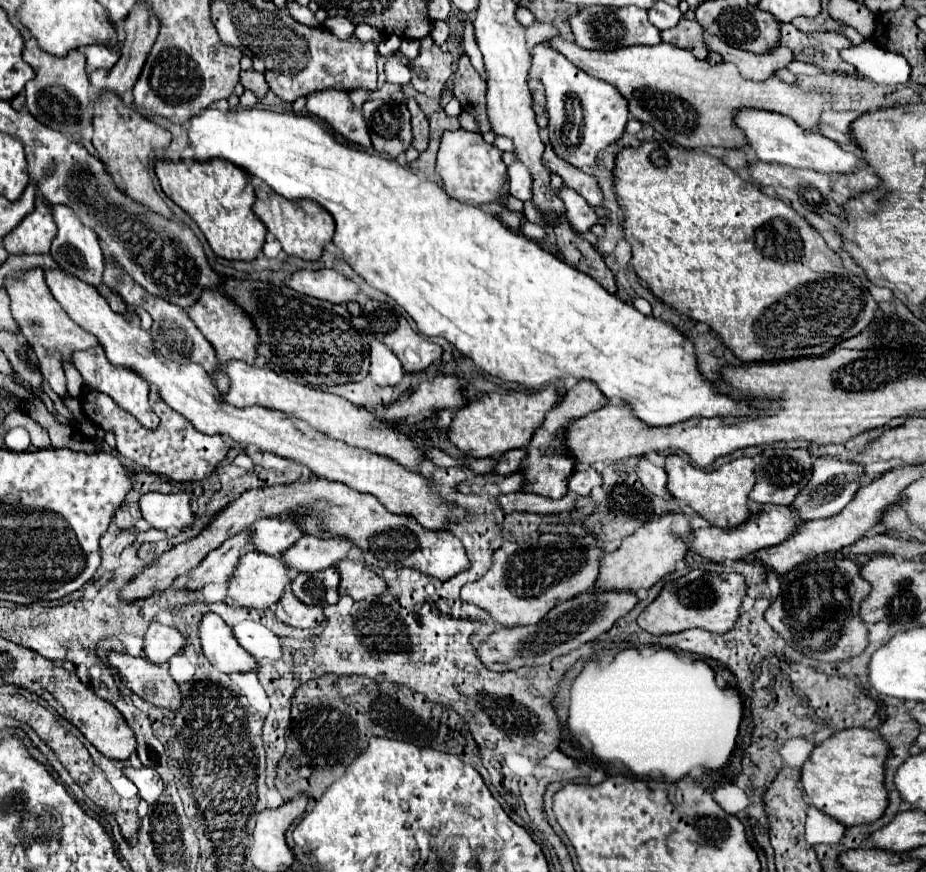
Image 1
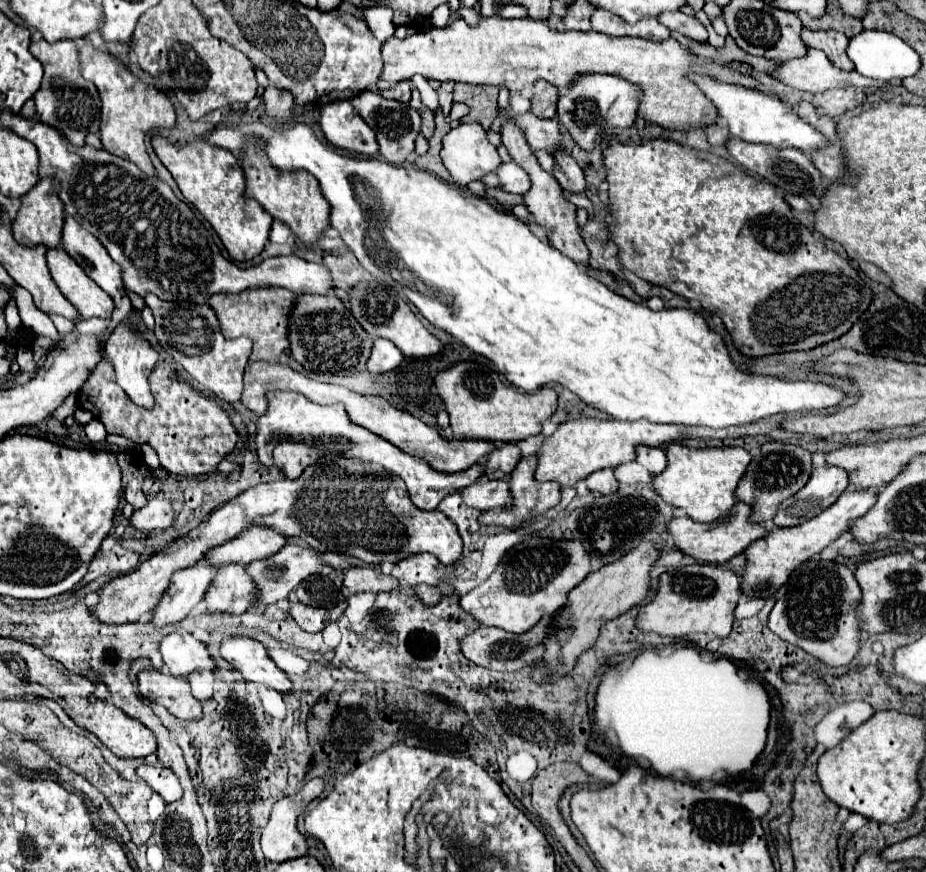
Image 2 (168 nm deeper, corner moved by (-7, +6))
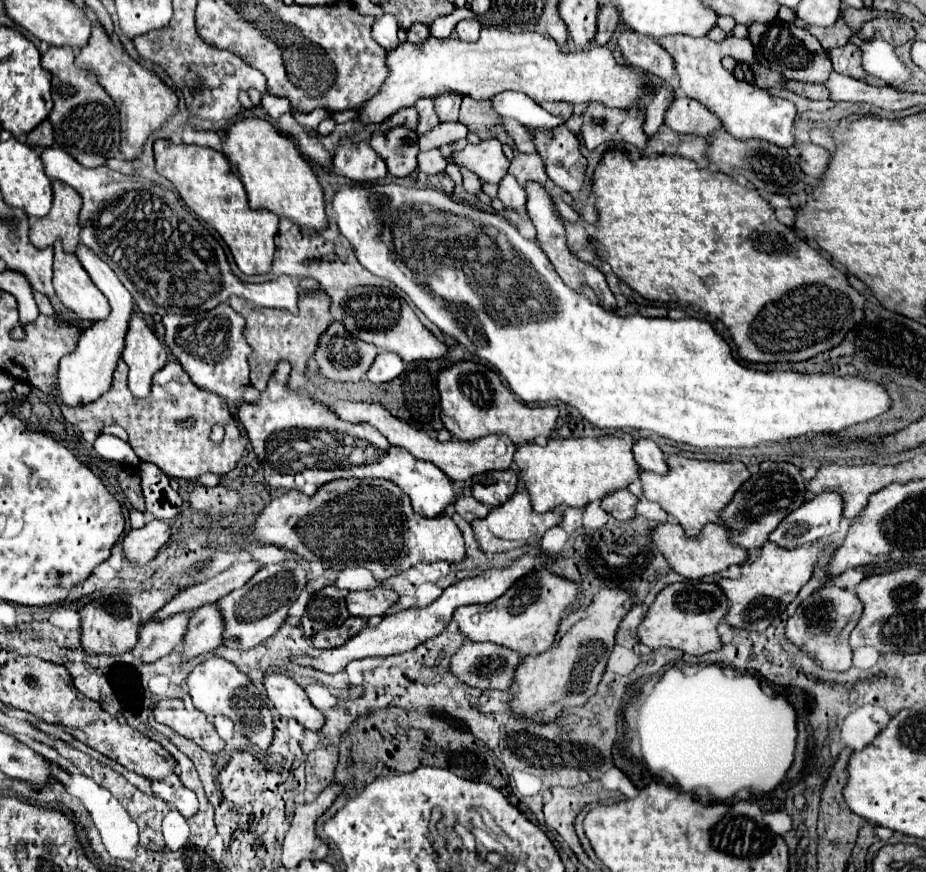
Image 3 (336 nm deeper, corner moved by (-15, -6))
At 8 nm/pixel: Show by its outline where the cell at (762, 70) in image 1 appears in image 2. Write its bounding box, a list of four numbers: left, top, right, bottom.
[772,48,884,94]

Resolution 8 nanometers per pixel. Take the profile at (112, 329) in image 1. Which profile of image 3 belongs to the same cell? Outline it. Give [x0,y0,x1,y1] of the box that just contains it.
[54,242,110,322]

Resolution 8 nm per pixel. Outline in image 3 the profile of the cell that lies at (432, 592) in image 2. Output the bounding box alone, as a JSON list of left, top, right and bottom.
[290,546,558,674]

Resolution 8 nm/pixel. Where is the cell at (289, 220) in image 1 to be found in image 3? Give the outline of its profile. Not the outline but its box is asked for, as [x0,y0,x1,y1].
[222,118,328,230]

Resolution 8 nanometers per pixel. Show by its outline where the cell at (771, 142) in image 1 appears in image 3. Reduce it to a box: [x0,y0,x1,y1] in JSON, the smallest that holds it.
[658,36,796,148]

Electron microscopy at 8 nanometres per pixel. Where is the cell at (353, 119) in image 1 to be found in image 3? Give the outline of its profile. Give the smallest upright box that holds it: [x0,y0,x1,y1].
[334,140,386,182]

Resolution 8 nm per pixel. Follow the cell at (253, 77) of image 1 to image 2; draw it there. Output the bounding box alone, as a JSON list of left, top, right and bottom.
[262,86,294,120]

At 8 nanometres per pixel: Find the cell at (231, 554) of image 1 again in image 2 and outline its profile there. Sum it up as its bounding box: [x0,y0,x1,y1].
[154,562,216,628]

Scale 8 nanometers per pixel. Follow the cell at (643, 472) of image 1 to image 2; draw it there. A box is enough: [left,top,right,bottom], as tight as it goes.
[636,446,666,476]

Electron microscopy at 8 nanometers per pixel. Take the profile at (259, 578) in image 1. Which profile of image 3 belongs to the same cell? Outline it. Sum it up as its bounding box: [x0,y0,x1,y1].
[182,604,224,662]

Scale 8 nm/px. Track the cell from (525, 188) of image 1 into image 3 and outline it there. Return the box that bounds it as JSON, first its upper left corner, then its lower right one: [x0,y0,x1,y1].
[498,174,526,210]

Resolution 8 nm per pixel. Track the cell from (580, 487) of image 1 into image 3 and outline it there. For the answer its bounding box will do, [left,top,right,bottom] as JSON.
[602,490,638,520]

